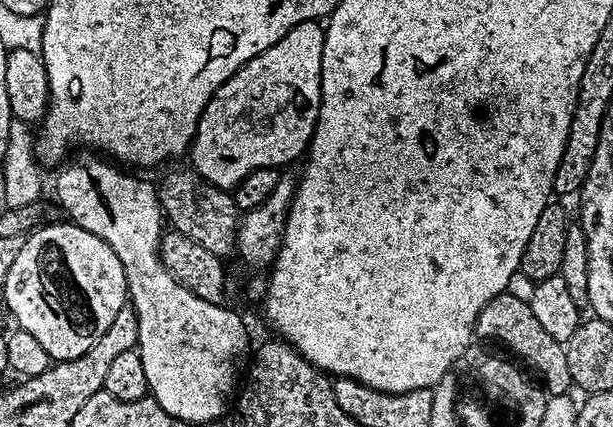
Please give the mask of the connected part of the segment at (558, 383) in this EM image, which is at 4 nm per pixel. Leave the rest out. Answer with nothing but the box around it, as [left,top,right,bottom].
[475,290,572,397]

